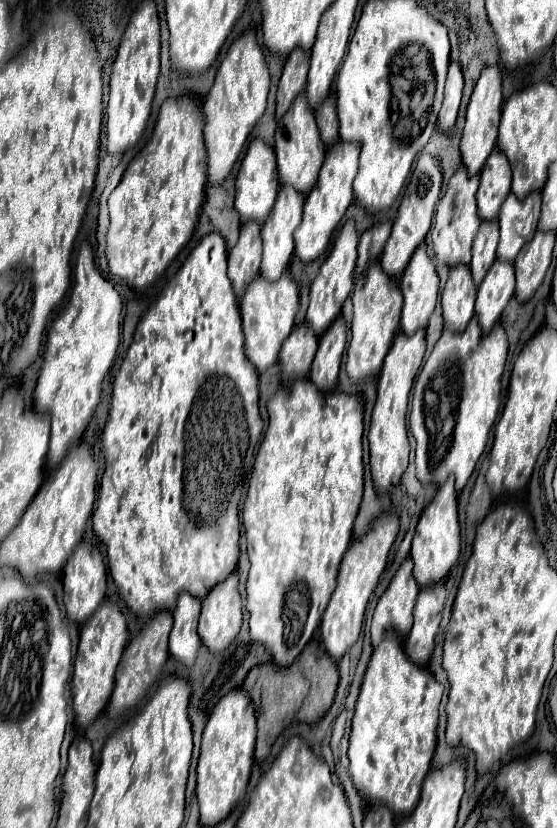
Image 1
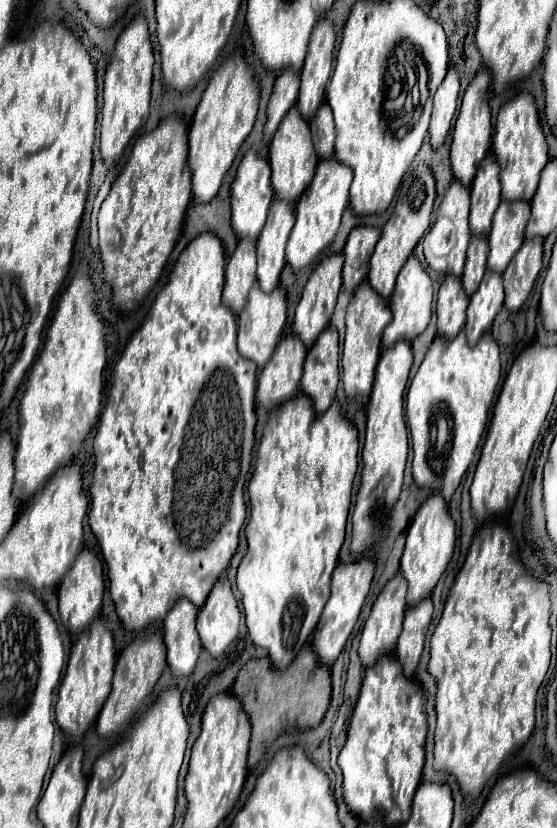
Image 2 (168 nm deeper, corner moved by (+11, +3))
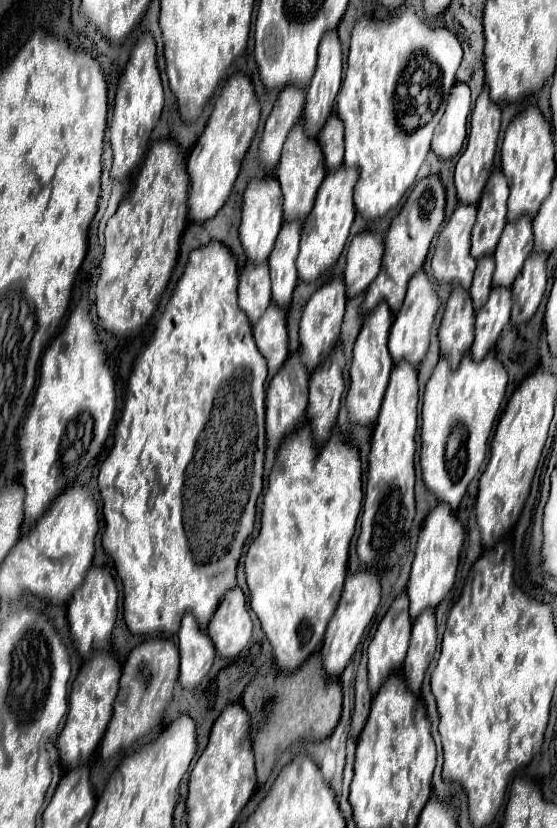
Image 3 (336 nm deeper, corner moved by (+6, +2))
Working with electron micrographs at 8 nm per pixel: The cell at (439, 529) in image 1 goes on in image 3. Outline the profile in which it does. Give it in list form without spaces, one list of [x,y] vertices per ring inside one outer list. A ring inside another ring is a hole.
[[[439,503],[437,507],[429,511],[423,523],[423,529],[419,533],[411,577],[407,585],[407,595],[411,599],[411,619],[417,619],[417,615],[421,615],[425,609],[435,609],[445,599],[445,595],[451,591],[455,583],[455,575],[457,575],[463,537],[465,537],[463,525],[451,513],[449,505]]]

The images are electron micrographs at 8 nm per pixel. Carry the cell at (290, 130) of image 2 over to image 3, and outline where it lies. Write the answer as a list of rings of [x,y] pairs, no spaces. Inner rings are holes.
[[[299,121],[297,127],[293,127],[293,131],[287,135],[287,141],[285,141],[285,147],[283,147],[283,153],[281,153],[281,161],[279,161],[279,167],[277,167],[277,181],[281,183],[283,197],[285,197],[285,203],[283,203],[285,221],[303,223],[307,219],[307,215],[313,209],[317,189],[319,189],[321,181],[325,179],[325,175],[327,175],[327,169],[325,169],[325,163],[323,163],[321,147],[315,139],[309,139],[305,135],[303,123]]]

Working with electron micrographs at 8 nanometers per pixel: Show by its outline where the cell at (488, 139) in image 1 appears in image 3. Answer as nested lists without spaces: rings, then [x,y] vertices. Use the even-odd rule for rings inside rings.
[[[485,87],[475,103],[473,115],[471,115],[471,129],[469,129],[469,143],[455,167],[455,185],[457,185],[457,199],[459,203],[471,203],[477,205],[479,197],[483,193],[483,187],[489,179],[493,159],[497,153],[497,139],[499,139],[499,129],[501,129],[501,109],[489,99],[489,89]]]

